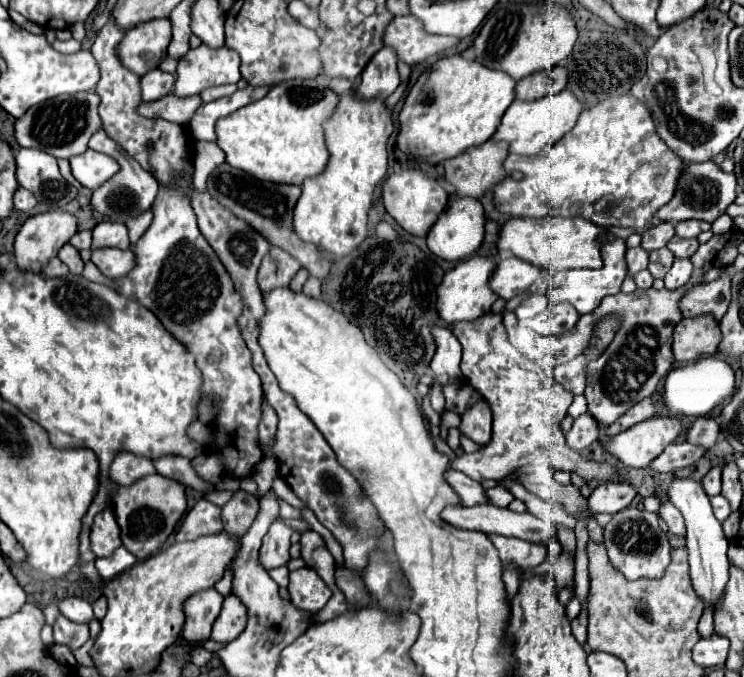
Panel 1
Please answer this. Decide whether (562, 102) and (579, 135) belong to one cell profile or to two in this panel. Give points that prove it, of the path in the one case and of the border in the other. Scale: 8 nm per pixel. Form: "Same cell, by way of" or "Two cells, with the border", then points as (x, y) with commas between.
Two cells, with the border (542, 150), (563, 138), (576, 125), (583, 109)

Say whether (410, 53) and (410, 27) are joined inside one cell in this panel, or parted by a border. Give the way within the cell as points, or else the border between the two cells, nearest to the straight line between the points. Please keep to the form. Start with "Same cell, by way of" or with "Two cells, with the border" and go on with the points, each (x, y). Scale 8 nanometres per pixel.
Same cell, by way of (415, 51)

